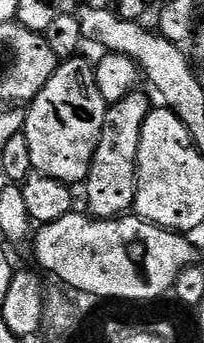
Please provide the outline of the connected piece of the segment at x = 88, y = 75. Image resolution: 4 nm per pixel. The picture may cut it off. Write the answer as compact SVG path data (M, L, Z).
M72 56L60 61L45 88L41 88L39 95L31 99L25 110L27 122L22 133L29 140L32 171L49 176L58 182L86 183L87 173L93 164L93 156L97 152L97 144L101 140L101 132L105 128L108 109L109 103L101 96L101 88L97 88L94 65L90 61L87 63L83 56Z

